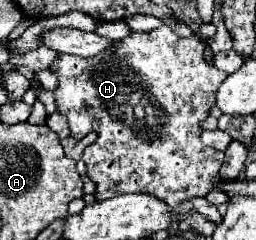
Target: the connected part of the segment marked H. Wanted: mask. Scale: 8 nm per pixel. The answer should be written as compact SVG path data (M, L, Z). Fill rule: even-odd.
M163 24L147 32L131 30L129 36L113 44L113 48L105 48L105 52L99 52L93 58L59 54L51 62L49 70L59 80L59 86L53 92L57 112L67 116L71 136L81 140L89 132L97 134L97 140L83 152L87 174L97 184L97 200L139 192L155 196L169 208L175 208L185 200L205 196L213 190L211 178L219 176L225 156L223 152L205 146L199 136L203 132L201 122L215 106L215 92L227 74L213 64L207 64L203 52L205 44L197 36L179 38L167 24Z

